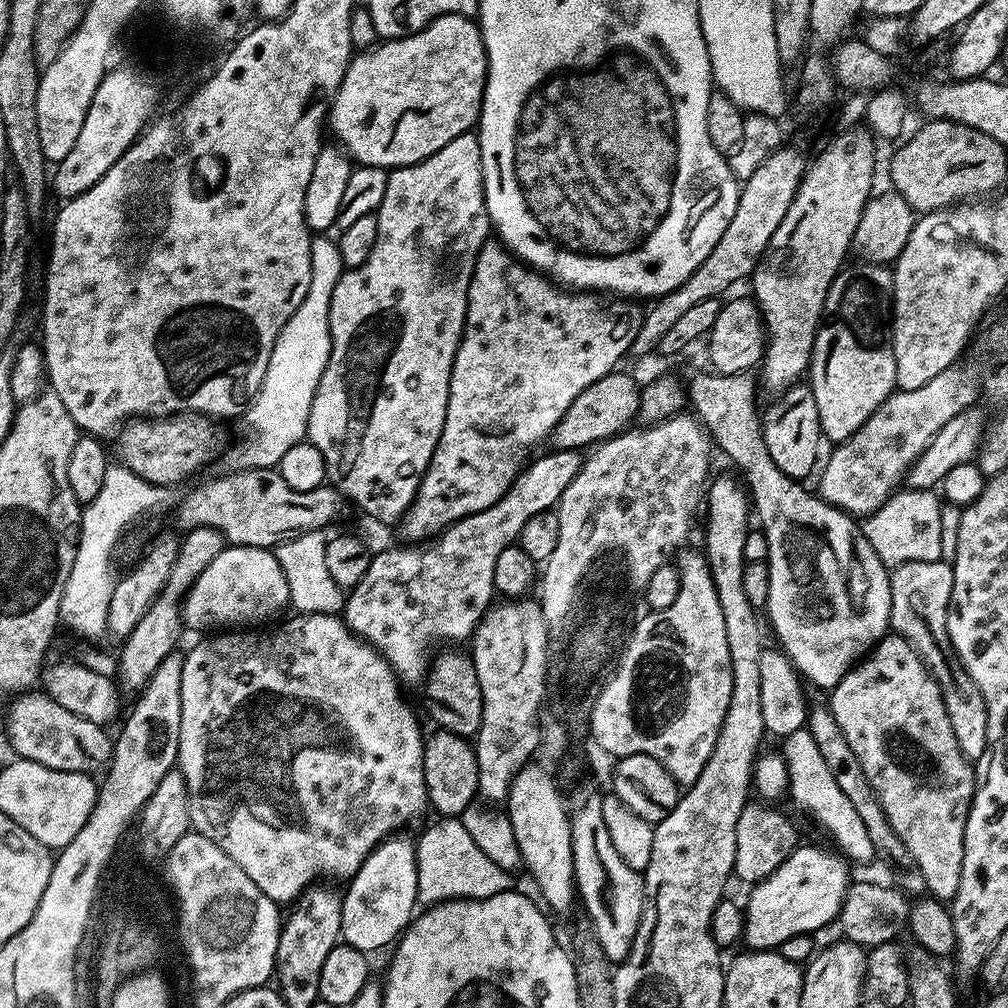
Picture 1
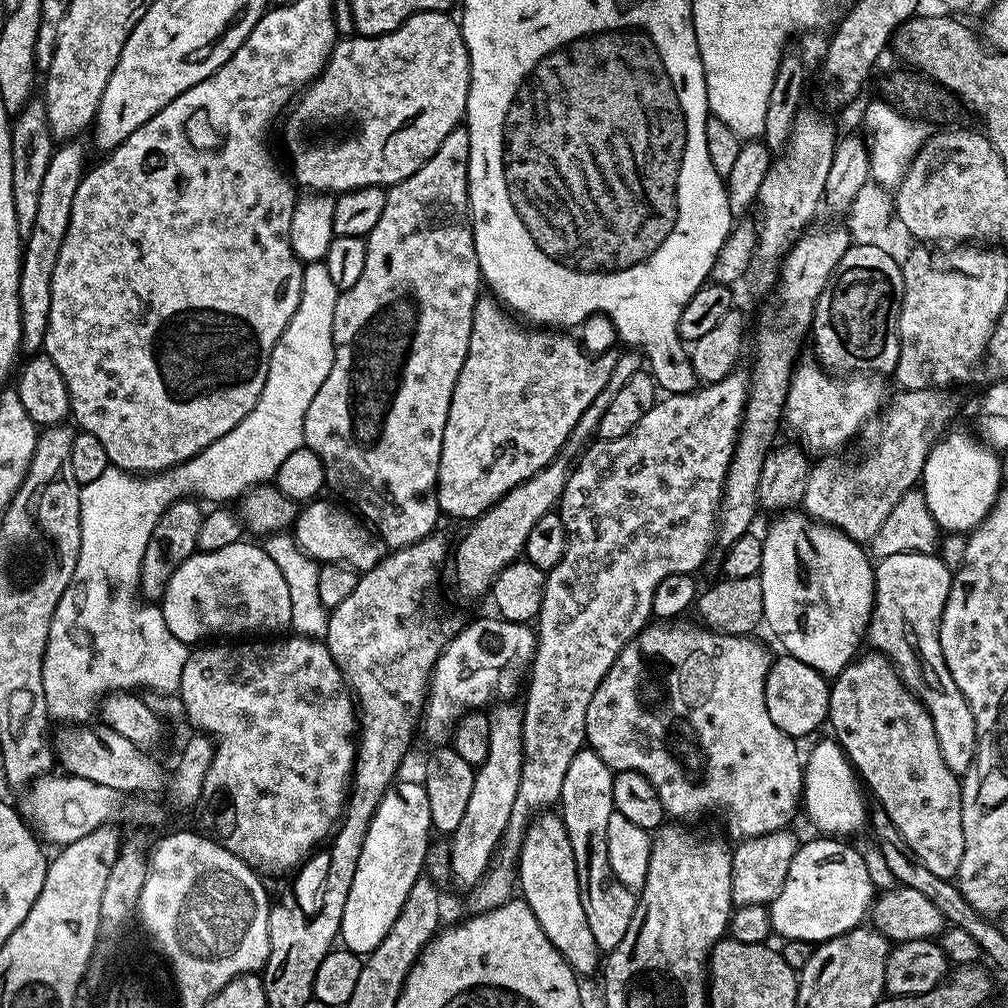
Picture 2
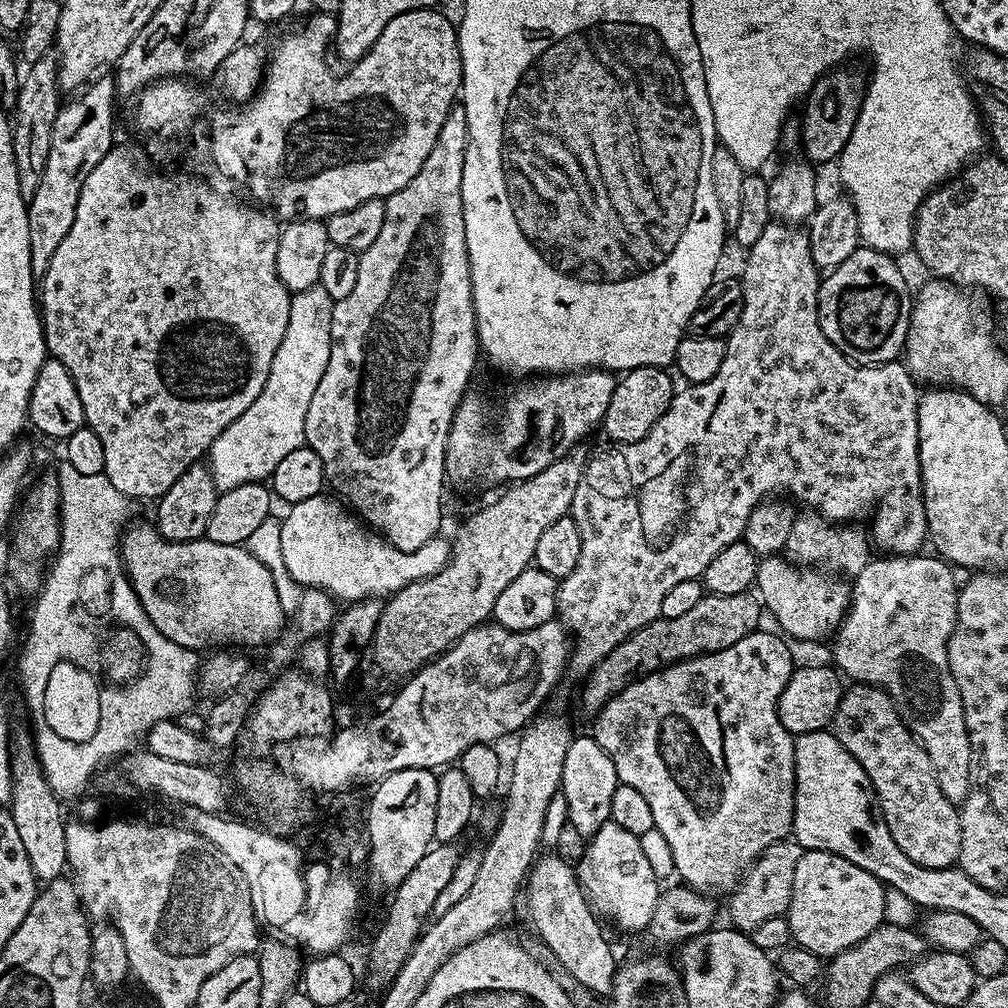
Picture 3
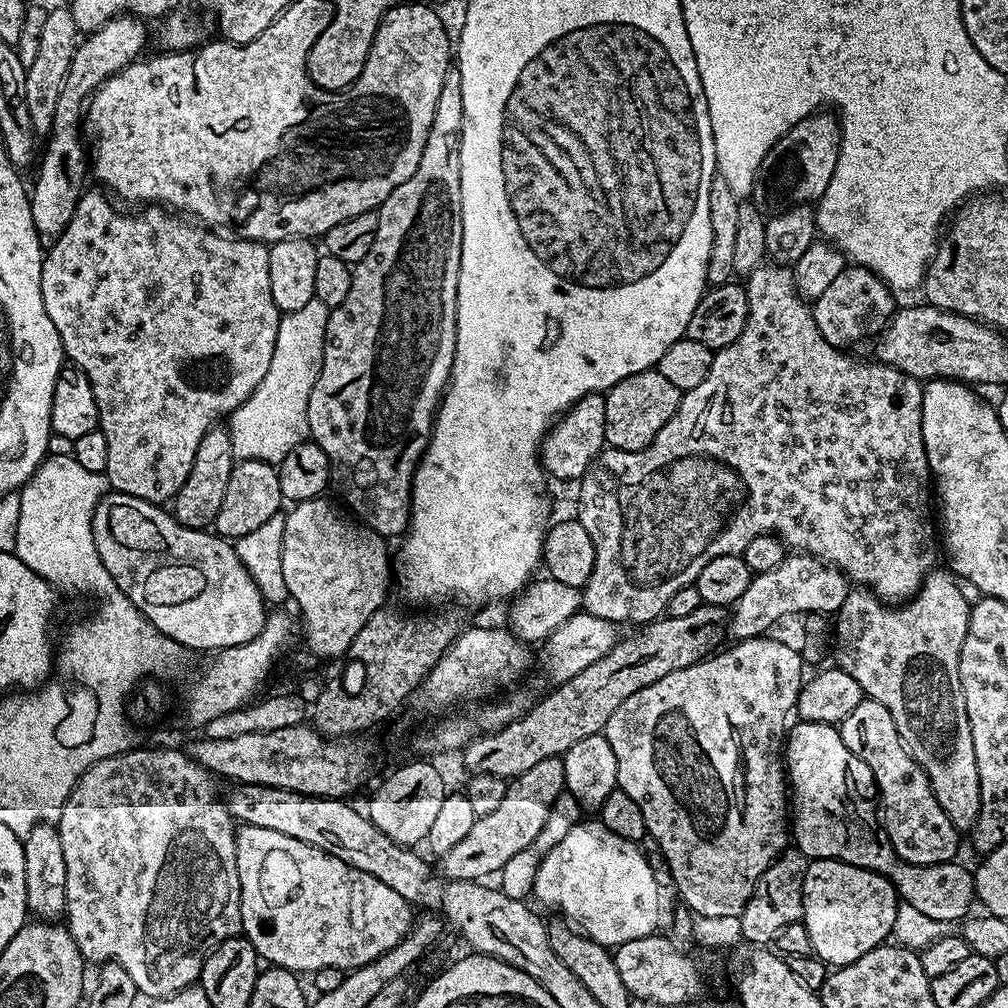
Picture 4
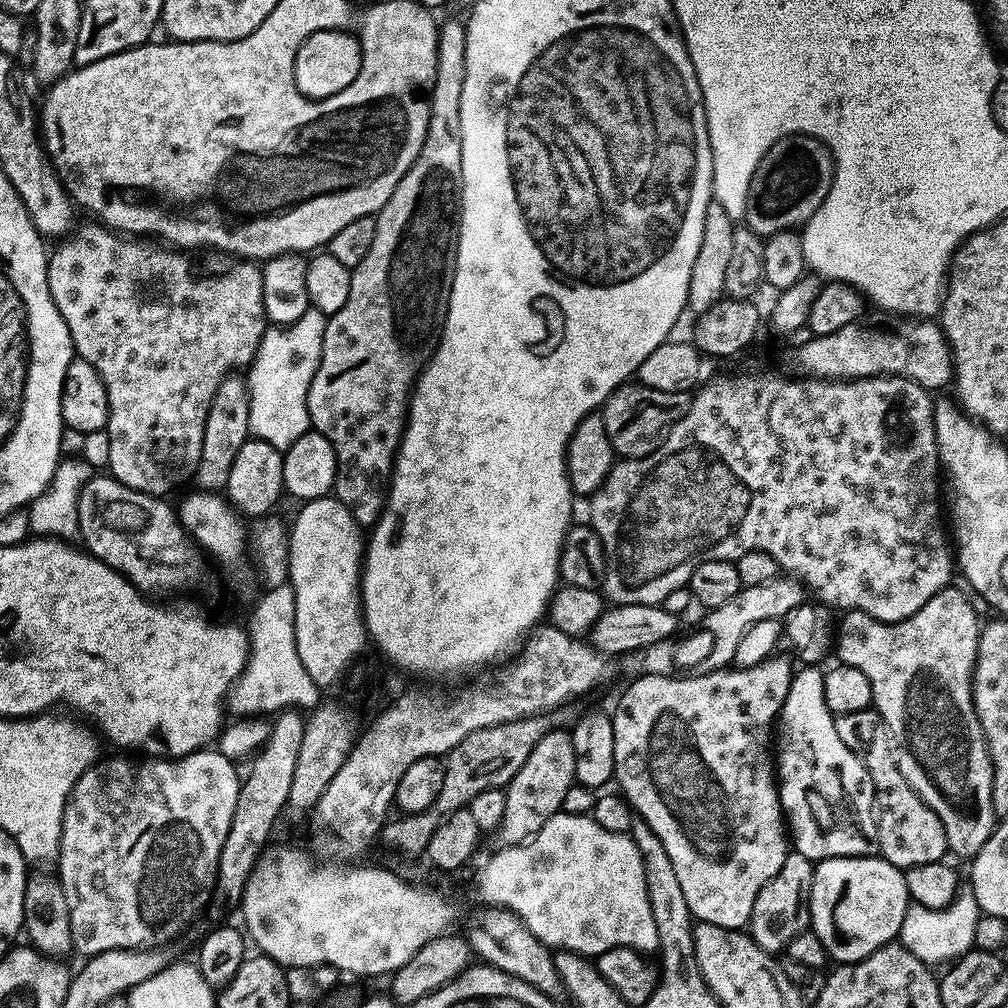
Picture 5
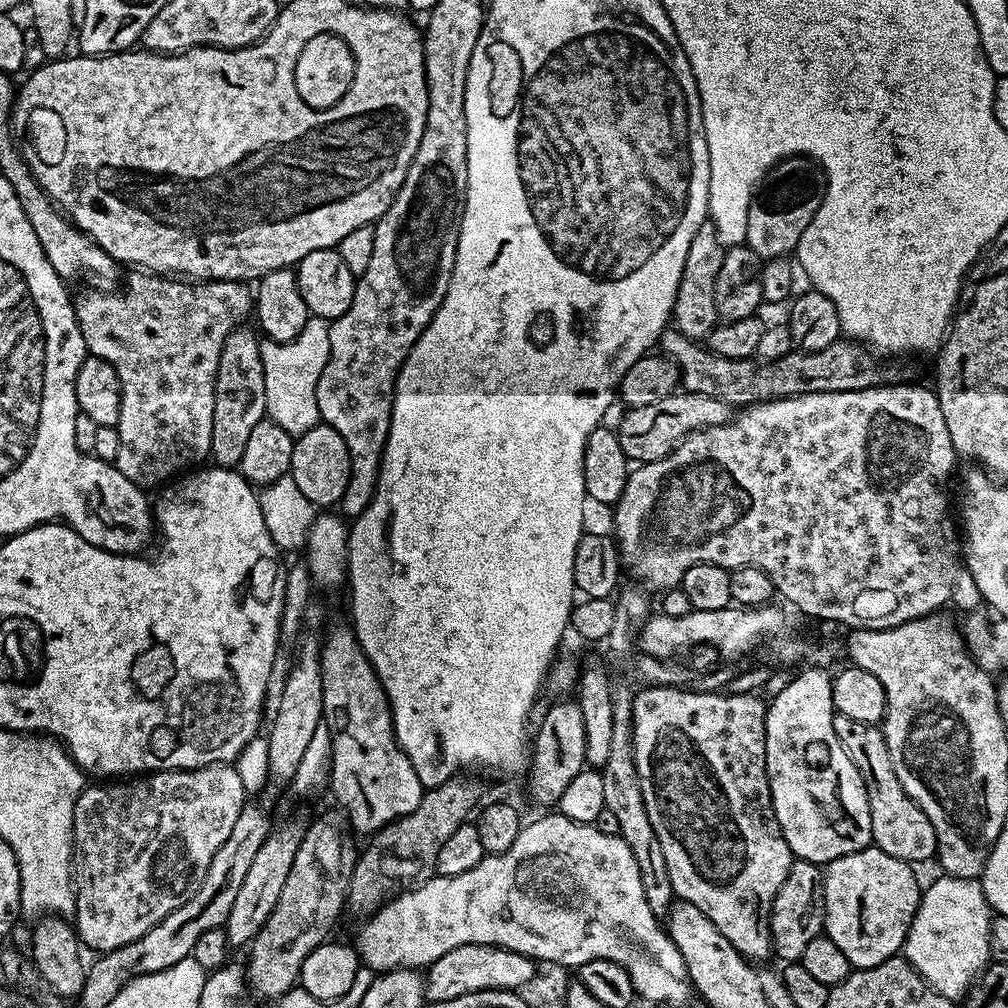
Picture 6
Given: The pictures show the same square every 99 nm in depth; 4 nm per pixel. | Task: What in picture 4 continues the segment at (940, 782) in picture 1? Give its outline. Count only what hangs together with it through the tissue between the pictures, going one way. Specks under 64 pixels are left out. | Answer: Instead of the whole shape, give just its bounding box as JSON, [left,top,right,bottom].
[838,698,961,864]

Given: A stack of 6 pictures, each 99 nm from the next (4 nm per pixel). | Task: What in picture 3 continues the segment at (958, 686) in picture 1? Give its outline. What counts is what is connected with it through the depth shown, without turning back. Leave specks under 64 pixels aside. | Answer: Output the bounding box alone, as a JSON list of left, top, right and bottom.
[834,554,973,806]

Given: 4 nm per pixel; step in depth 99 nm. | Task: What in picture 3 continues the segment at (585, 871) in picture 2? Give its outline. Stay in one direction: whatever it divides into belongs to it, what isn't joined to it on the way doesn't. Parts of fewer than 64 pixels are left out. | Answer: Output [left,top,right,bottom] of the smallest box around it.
[560,735,618,838]

